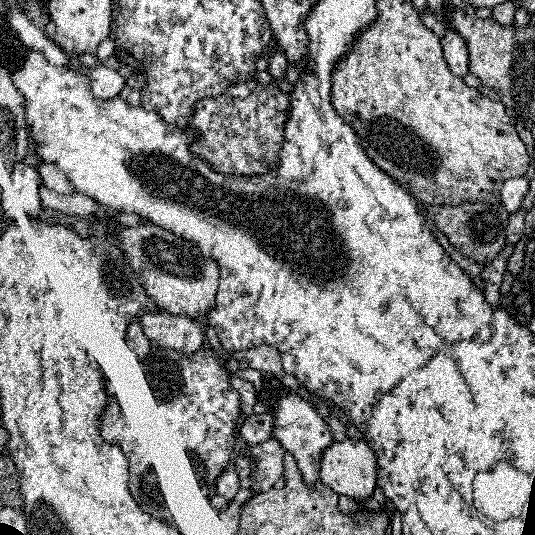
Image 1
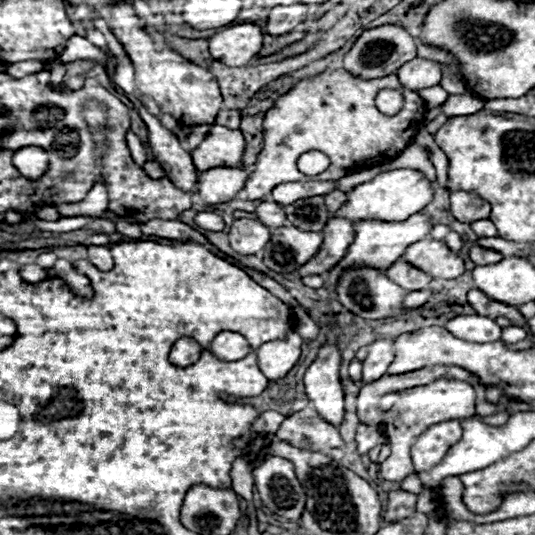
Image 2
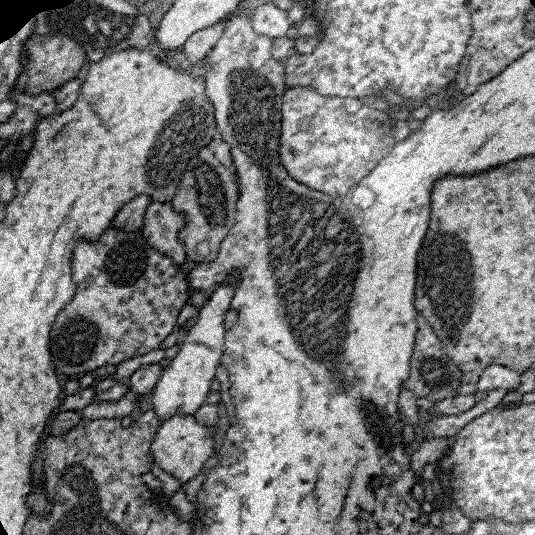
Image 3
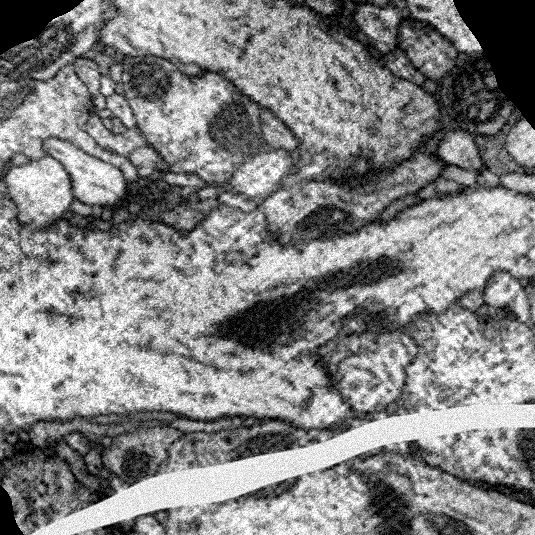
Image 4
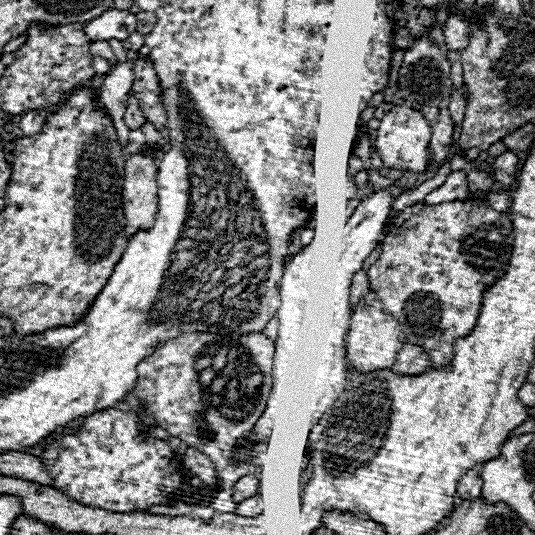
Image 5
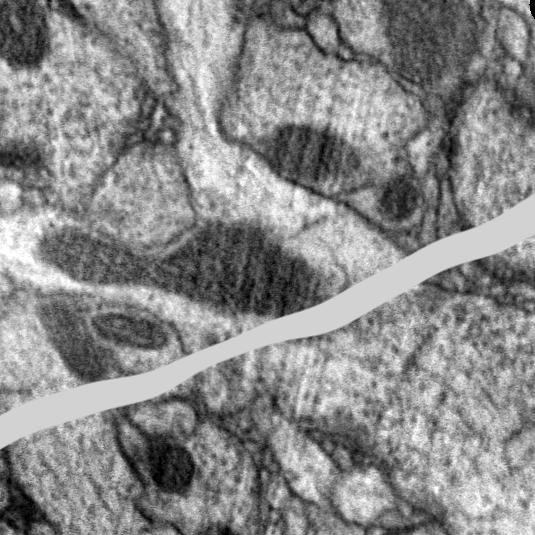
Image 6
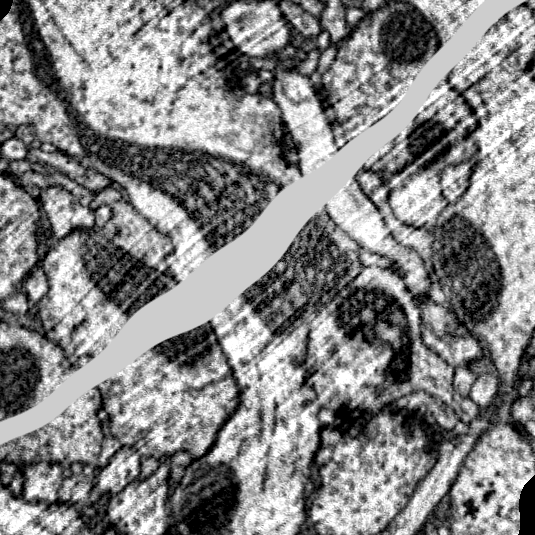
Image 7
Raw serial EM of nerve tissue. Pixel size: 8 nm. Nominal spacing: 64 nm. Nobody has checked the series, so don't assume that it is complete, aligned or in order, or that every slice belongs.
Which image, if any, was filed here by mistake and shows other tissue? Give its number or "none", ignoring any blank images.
2

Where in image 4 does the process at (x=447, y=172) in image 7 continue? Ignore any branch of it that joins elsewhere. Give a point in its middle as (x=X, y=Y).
(x=276, y=135)

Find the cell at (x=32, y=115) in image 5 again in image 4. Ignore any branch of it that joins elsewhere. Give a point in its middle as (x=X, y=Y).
(x=149, y=532)

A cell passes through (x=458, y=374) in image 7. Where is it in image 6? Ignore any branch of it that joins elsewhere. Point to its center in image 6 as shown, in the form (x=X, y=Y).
(x=33, y=197)

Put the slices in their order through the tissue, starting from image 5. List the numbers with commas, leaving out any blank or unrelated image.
5, 7, 3, 6, 1, 4

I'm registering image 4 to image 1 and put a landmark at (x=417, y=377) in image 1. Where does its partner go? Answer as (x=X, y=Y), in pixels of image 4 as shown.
(x=66, y=316)

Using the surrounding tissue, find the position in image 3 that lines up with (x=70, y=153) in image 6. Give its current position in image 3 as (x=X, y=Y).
(x=340, y=57)

